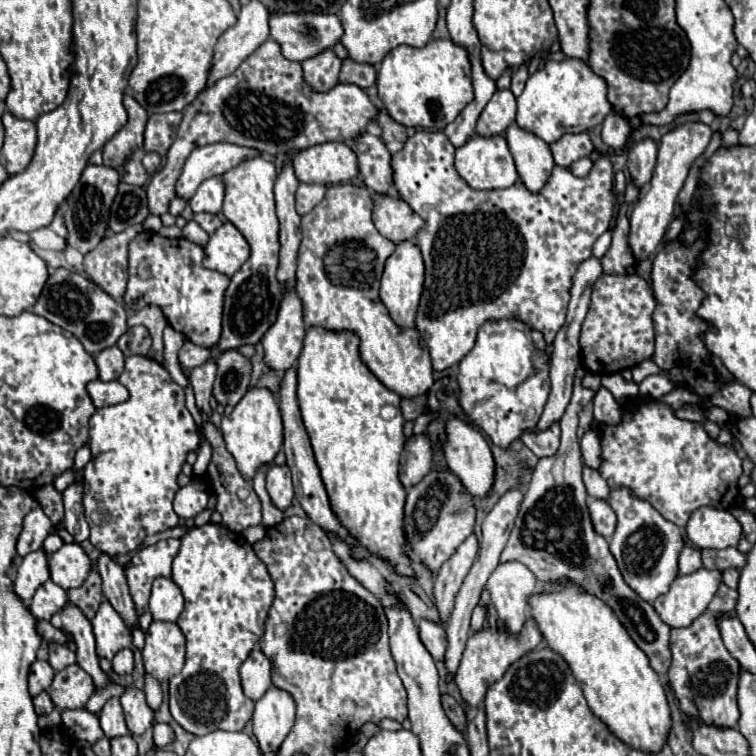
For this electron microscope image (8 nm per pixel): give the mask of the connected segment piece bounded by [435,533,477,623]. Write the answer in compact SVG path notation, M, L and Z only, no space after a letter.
M471 533L455 551L455 555L451 555L451 559L447 563L443 563L443 567L437 573L437 581L435 581L435 599L437 599L437 609L441 613L441 619L447 623L451 609L453 609L453 601L455 595L467 575L467 571L471 569L473 561L477 557L477 537Z

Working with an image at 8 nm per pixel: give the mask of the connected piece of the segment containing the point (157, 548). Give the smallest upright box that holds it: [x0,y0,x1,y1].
[123,539,179,615]

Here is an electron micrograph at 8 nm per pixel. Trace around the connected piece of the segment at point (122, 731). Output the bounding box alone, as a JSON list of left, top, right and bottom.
[99,697,131,739]

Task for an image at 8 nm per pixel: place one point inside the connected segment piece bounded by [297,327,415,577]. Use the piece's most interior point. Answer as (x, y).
(357, 452)

